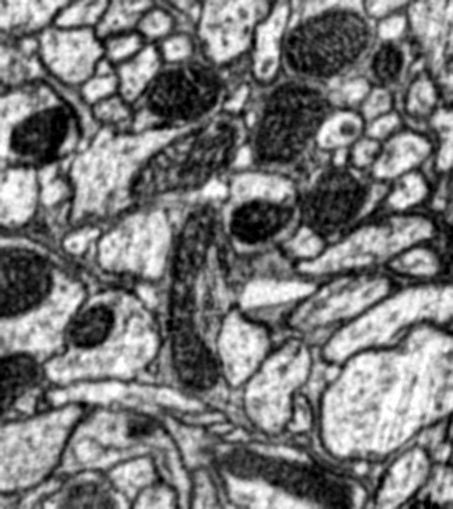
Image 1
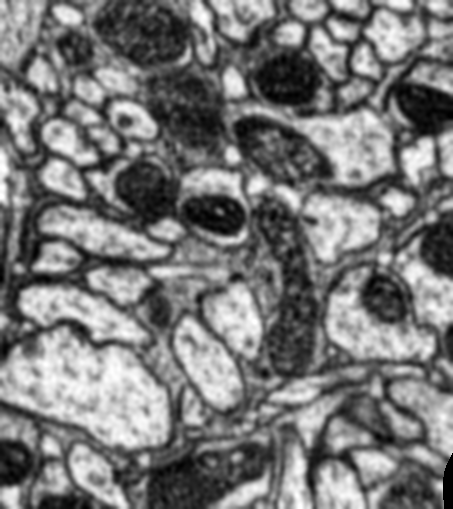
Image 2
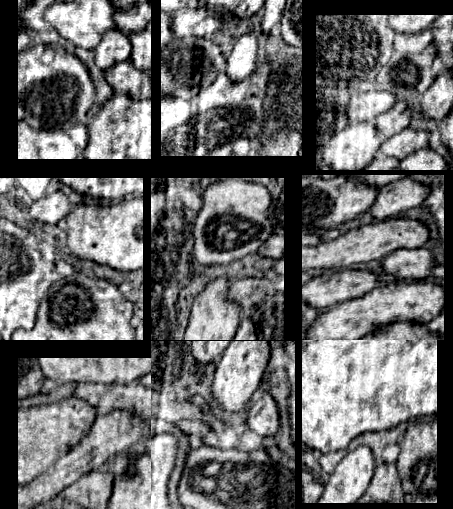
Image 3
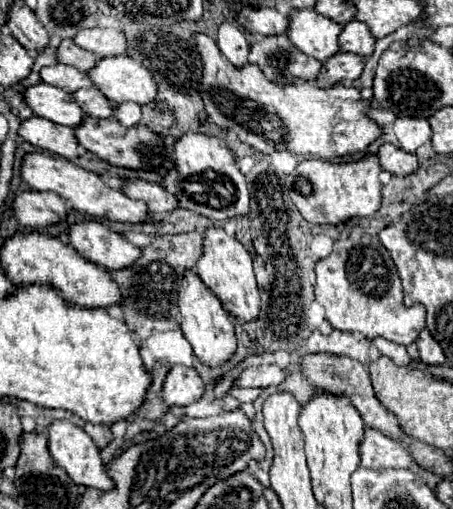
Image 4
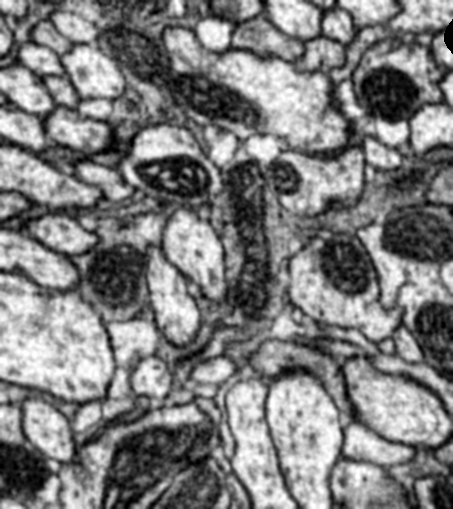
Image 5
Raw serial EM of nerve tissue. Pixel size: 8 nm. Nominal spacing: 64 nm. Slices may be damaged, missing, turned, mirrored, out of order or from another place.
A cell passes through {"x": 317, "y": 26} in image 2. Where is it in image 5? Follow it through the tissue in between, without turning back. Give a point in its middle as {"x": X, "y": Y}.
{"x": 290, "y": 14}

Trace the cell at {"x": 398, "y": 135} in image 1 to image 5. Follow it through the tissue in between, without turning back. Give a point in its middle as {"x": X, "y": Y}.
{"x": 21, "y": 87}

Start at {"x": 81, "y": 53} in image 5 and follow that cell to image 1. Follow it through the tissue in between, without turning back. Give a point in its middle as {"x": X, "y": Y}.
{"x": 343, "y": 126}

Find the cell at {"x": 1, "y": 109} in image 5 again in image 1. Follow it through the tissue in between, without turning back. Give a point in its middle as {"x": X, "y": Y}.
{"x": 409, "y": 191}

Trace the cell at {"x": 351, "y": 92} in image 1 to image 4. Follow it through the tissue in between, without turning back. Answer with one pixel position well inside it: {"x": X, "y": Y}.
{"x": 105, "y": 43}

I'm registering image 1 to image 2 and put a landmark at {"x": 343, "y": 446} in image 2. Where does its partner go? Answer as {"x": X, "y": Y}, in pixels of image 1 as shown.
{"x": 147, "y": 460}

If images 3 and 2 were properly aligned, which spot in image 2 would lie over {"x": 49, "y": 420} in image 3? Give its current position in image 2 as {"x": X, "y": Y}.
{"x": 425, "y": 402}

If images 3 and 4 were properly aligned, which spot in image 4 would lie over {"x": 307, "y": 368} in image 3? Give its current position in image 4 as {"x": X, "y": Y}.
{"x": 126, "y": 348}

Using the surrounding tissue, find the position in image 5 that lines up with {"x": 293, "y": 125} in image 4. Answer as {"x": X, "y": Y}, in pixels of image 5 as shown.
{"x": 279, "y": 116}

